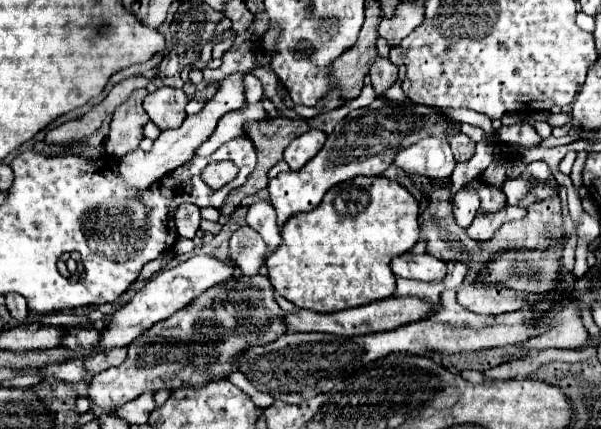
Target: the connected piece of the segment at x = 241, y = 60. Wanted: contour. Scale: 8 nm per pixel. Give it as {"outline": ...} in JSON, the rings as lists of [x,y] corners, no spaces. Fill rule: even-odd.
{"outline":[[[245,45],[239,47],[231,47],[225,55],[223,55],[223,65],[217,71],[203,71],[205,79],[215,79],[215,81],[223,81],[225,77],[233,75],[233,73],[247,73],[249,69],[253,69],[257,63],[255,59],[249,59],[249,53],[253,49],[247,49]]]}

